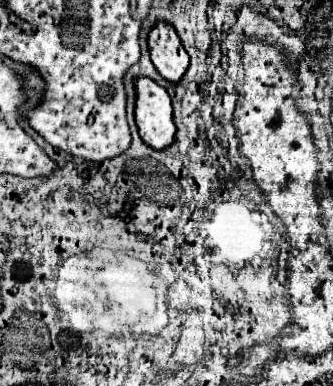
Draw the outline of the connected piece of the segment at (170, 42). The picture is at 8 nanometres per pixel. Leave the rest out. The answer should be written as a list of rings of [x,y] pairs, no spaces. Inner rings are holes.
[[[159,22],[149,34],[149,52],[157,72],[171,84],[181,82],[189,68],[189,54],[185,52],[173,26]]]

